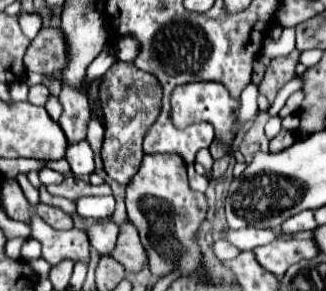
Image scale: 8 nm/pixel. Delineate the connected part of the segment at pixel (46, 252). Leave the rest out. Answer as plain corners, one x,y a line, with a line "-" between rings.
38,216
32,218
32,238
42,244
42,258
52,266
60,264
62,260
72,262
90,262
90,244
84,230
54,230

